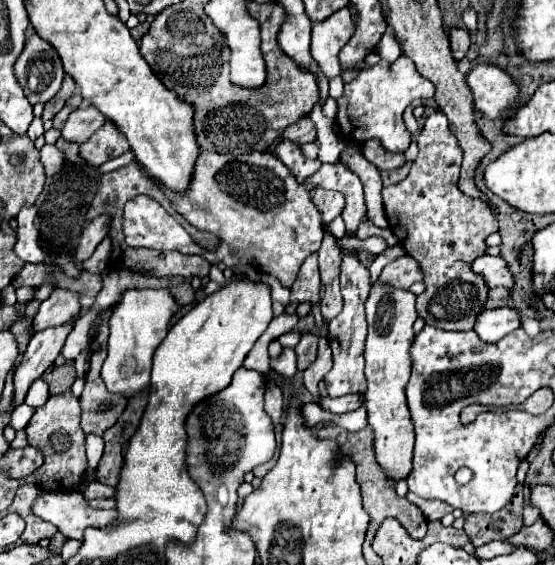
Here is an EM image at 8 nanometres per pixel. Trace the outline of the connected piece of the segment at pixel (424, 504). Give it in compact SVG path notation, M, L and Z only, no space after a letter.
M408 494L408 500L412 502L412 504L416 504L422 512L424 512L424 516L428 518L428 520L440 520L440 518L444 518L446 514L450 514L452 512L452 508L448 506L448 504L444 504L444 502L438 502L438 500L426 500L426 498L418 498L416 494Z

